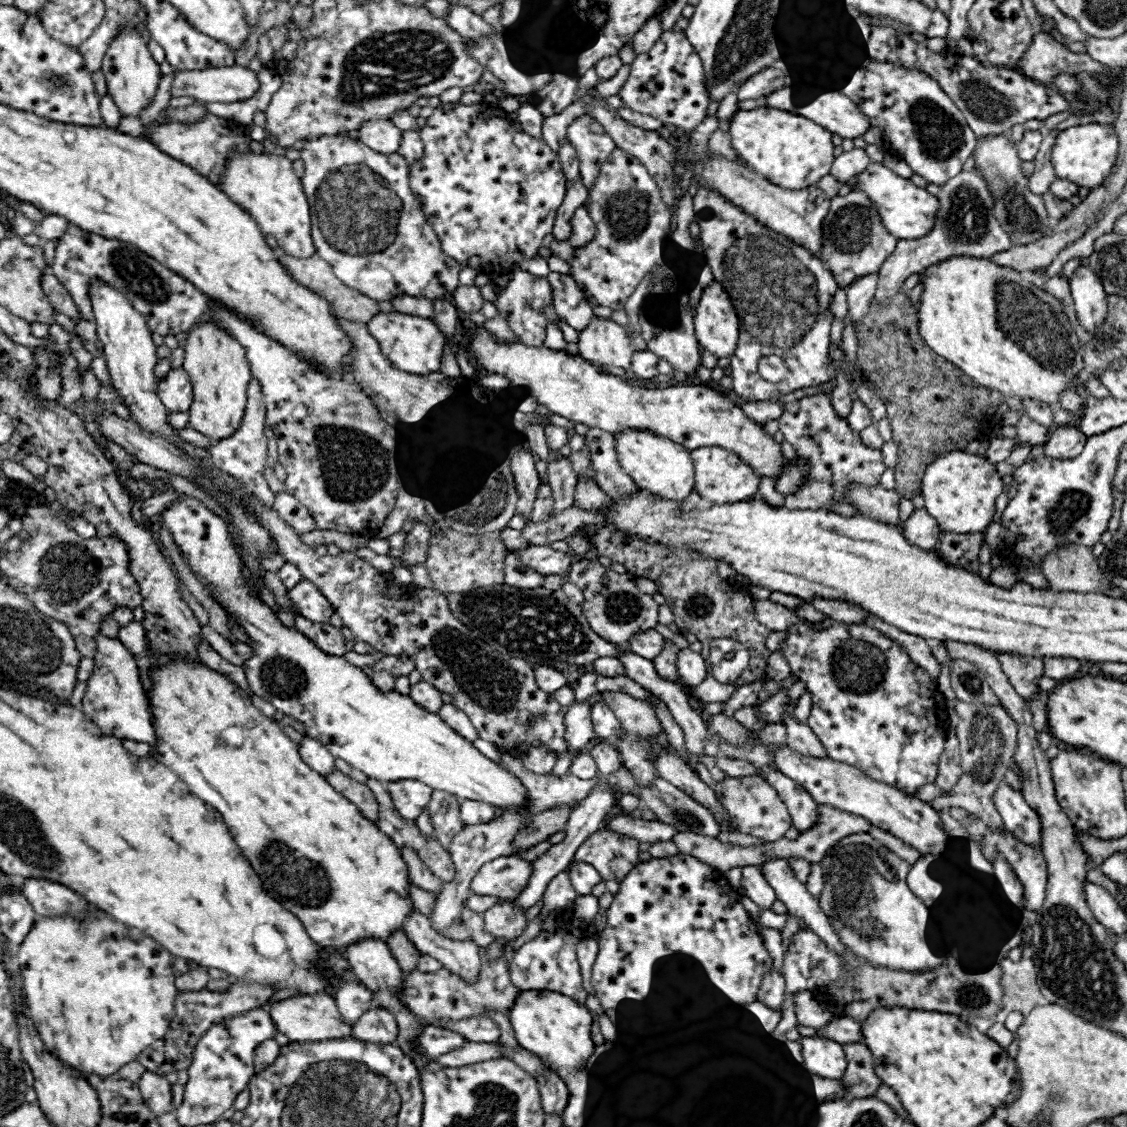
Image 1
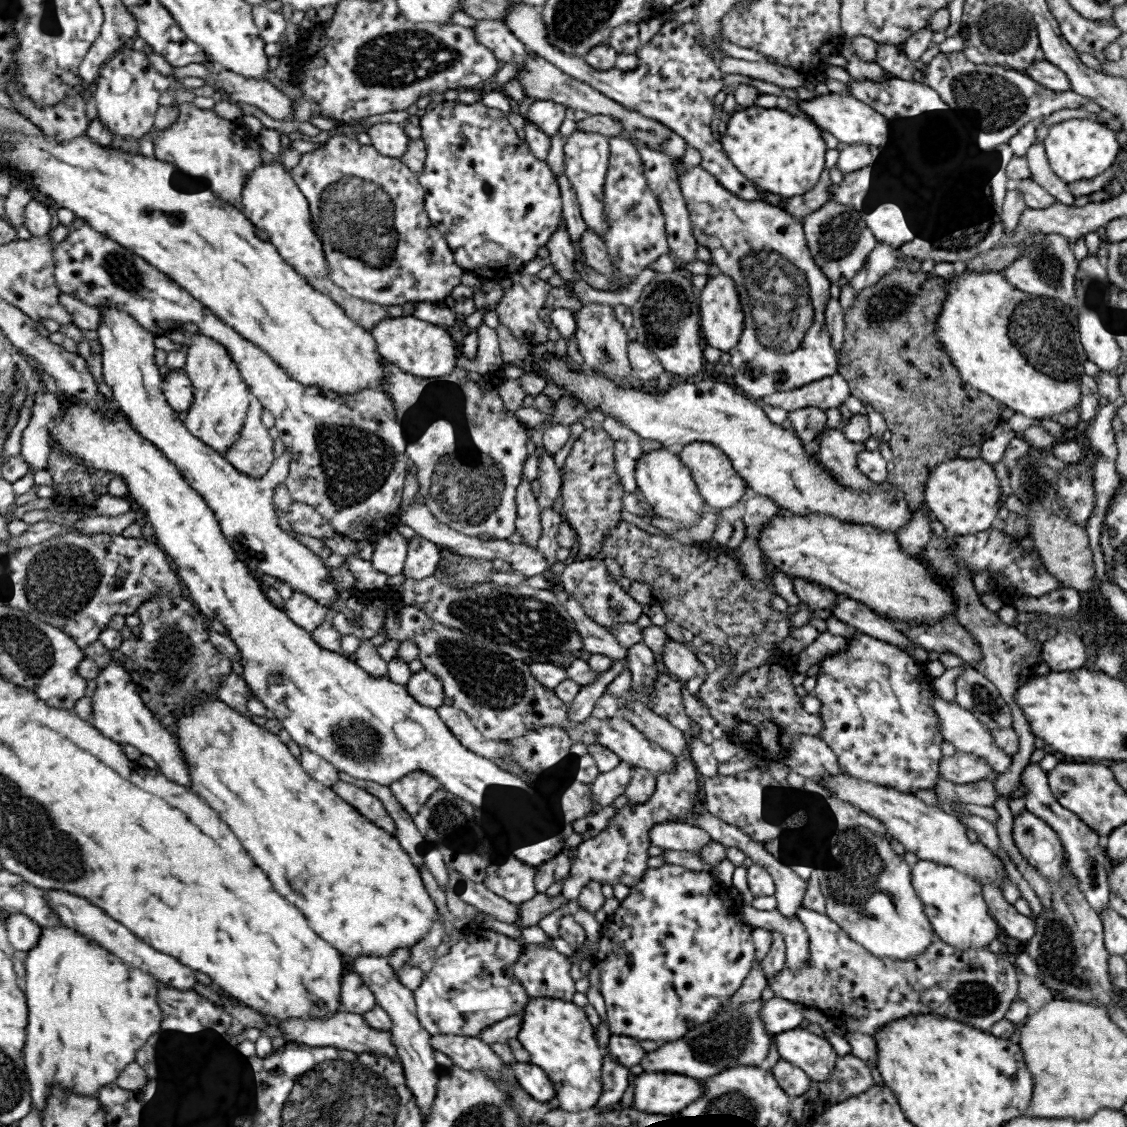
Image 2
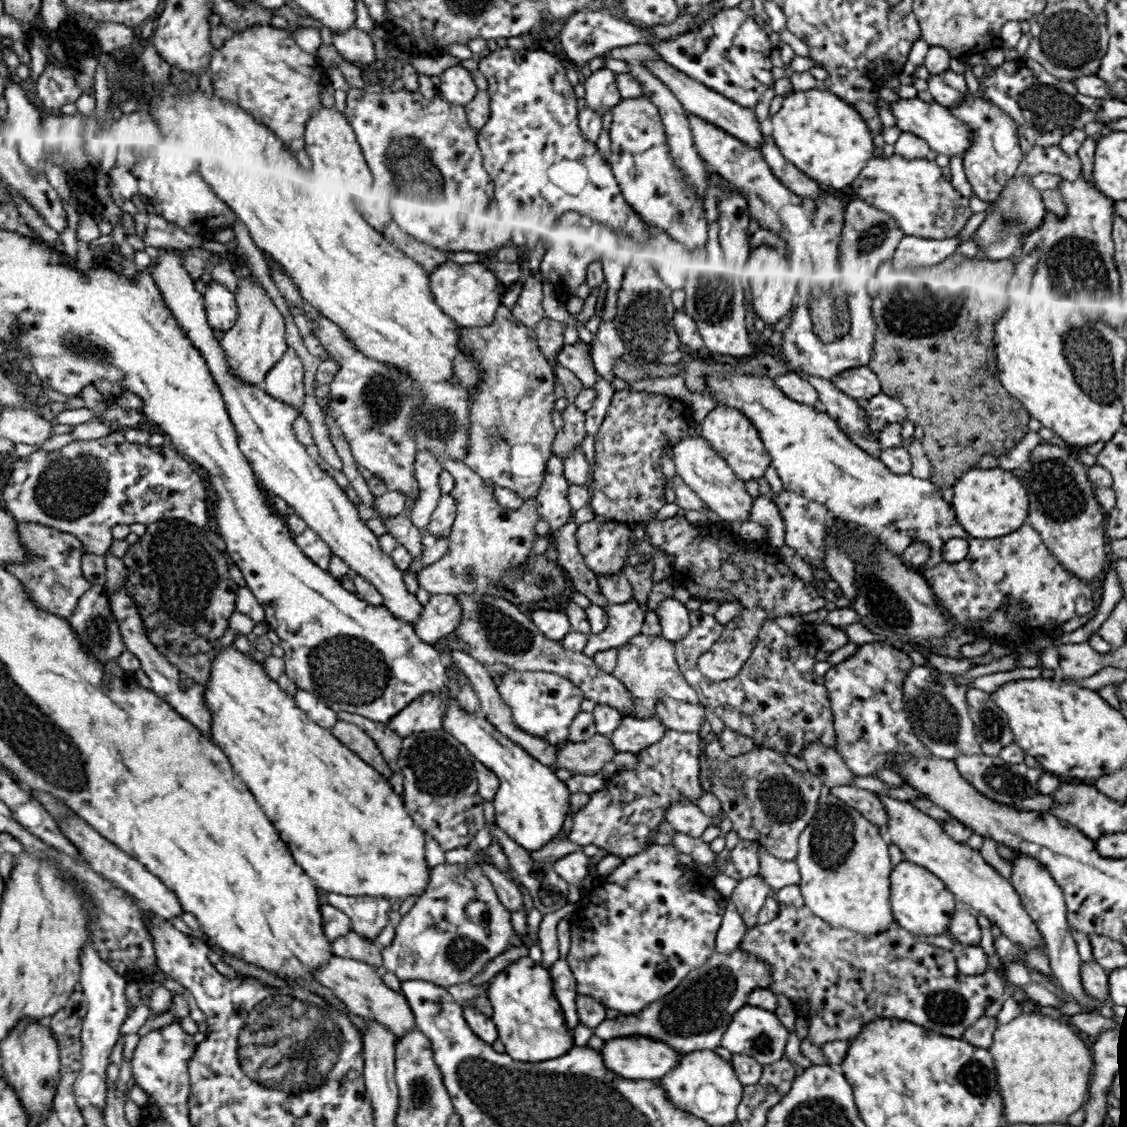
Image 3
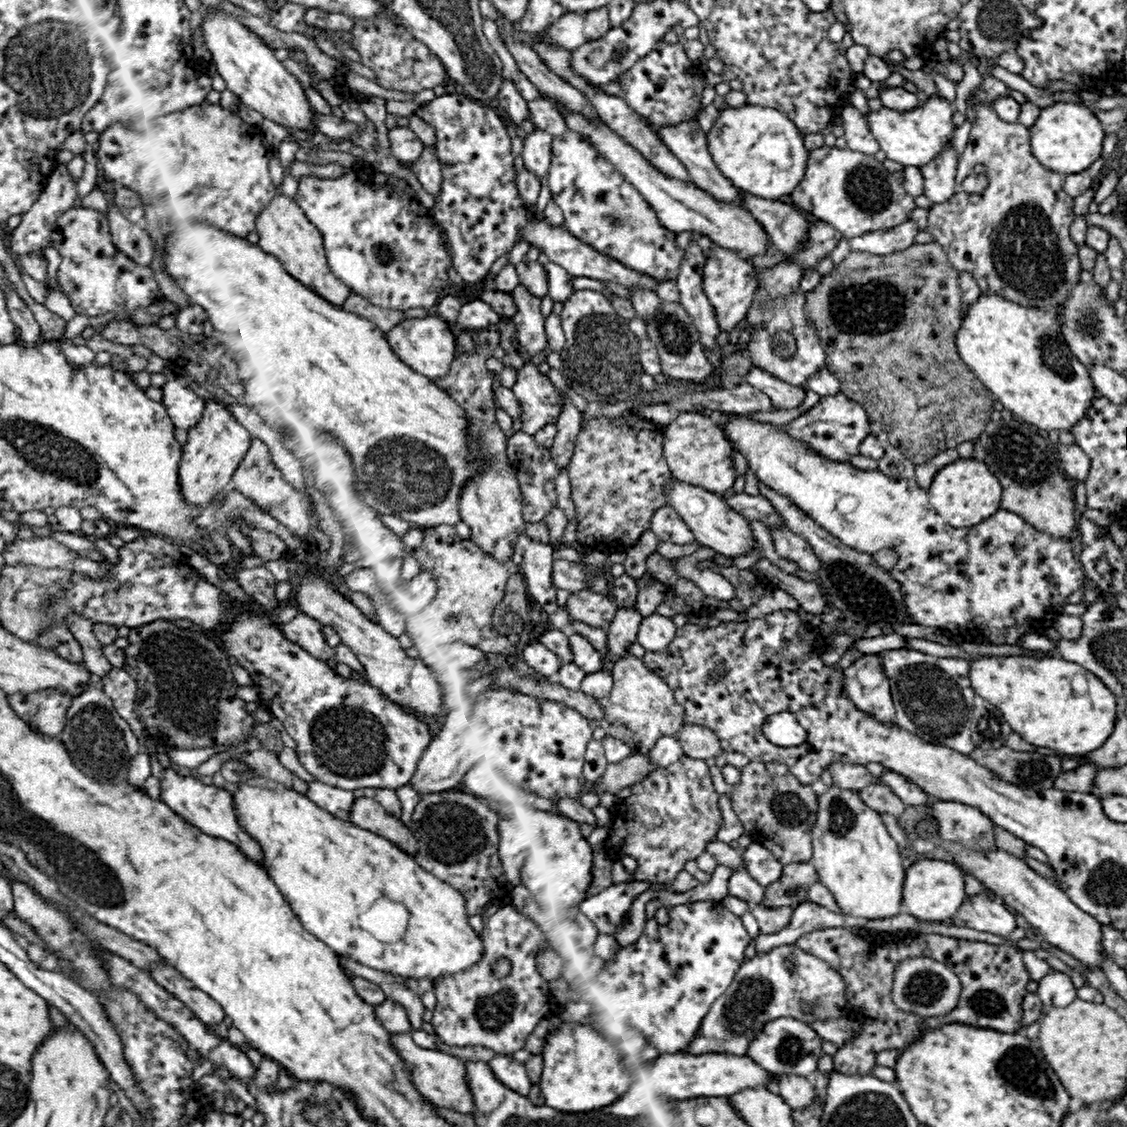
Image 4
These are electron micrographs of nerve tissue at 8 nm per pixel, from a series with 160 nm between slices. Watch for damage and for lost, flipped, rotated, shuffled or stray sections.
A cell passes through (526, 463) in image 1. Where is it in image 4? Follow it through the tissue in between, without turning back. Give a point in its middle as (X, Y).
(535, 560)

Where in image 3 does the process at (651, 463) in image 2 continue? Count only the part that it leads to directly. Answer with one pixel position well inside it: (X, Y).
(698, 466)

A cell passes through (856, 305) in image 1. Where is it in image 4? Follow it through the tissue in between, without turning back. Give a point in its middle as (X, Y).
(881, 243)

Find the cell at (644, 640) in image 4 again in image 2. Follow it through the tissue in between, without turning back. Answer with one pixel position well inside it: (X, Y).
(678, 662)

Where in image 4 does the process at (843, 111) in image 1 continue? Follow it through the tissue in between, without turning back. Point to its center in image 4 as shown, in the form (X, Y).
(916, 138)

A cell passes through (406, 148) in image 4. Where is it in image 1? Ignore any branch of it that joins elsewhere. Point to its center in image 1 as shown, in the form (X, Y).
(382, 136)

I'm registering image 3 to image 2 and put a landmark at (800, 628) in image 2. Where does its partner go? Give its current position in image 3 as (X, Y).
(809, 614)

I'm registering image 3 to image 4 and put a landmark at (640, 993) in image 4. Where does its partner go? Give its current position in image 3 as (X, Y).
(611, 964)

